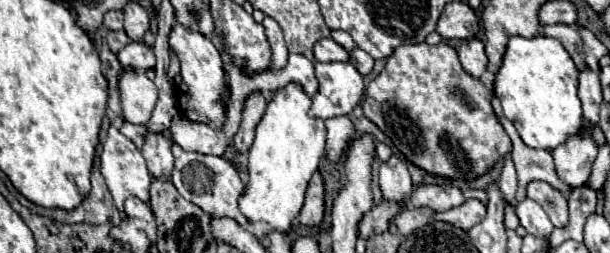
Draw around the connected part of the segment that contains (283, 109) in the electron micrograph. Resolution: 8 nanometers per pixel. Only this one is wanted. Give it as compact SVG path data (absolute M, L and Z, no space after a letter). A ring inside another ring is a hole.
M286 85L268 103L256 129L248 161L248 183L238 199L238 207L248 223L266 221L274 231L288 233L292 219L300 213L308 181L318 169L326 145L324 121L310 117L308 109L310 97L296 85Z

